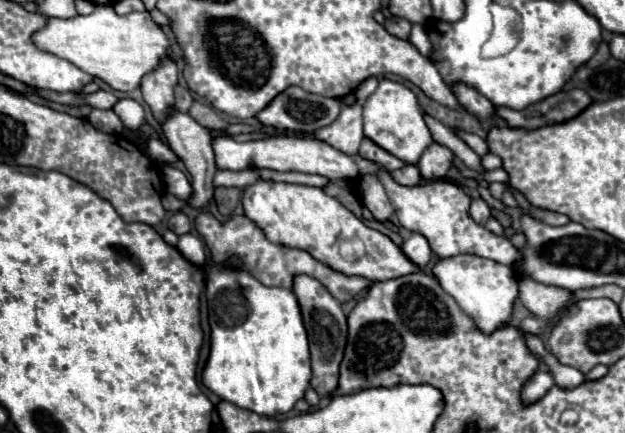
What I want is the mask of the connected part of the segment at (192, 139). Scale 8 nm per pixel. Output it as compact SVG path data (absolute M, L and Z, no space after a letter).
M172 113L172 117L168 117L168 121L164 121L164 125L160 125L162 129L162 137L168 141L170 149L184 161L186 169L192 175L192 187L194 193L188 201L178 201L172 194L167 193L162 198L162 205L166 211L178 211L184 205L192 205L196 209L204 209L208 205L208 201L214 197L214 185L212 185L212 177L216 173L216 163L214 163L214 151L212 151L212 141L214 141L214 133L202 125L198 125L188 113Z

